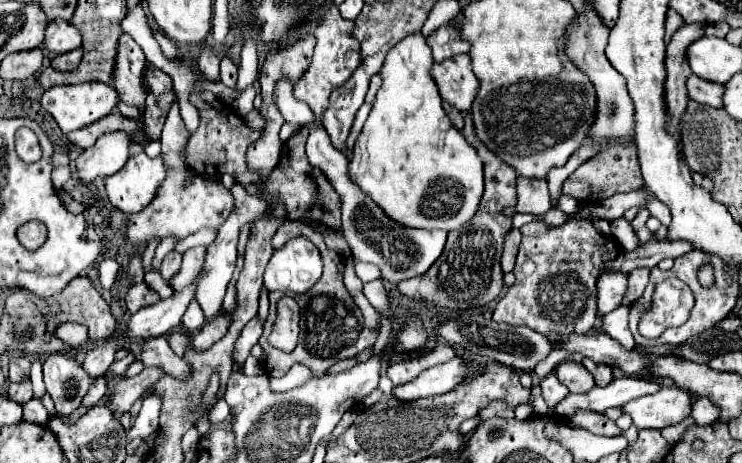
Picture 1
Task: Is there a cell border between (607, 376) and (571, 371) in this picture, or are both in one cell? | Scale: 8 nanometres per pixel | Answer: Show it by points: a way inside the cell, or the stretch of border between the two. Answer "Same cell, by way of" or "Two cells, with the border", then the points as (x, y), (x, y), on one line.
Two cells, with the border (580, 359), (581, 363), (584, 365), (584, 368), (587, 368), (590, 371), (590, 374), (592, 374), (592, 376), (594, 377), (595, 386)

